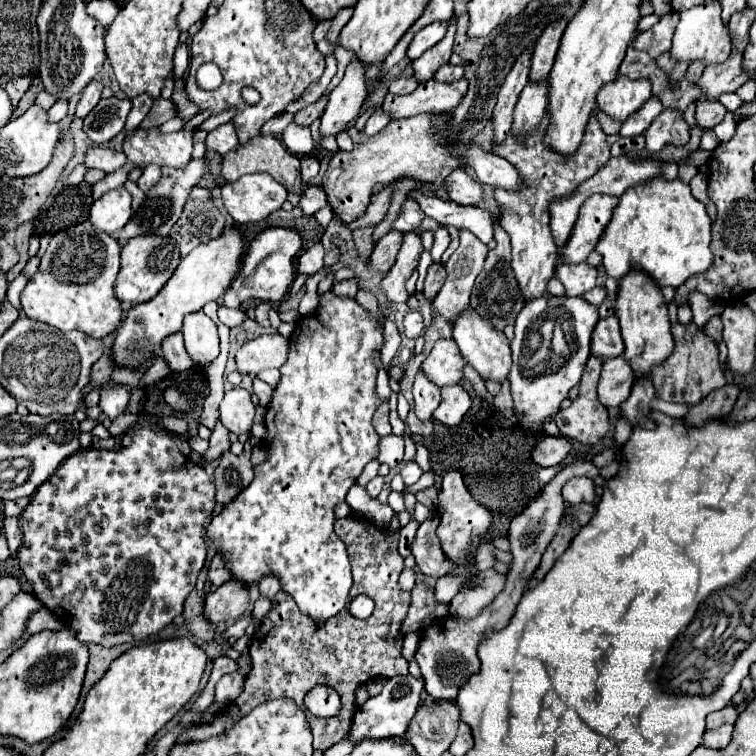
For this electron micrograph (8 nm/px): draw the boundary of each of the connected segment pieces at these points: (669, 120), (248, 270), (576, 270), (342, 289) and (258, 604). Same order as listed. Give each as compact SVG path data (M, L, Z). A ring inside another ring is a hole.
M663 110L661 116L645 130L645 148L651 154L661 152L665 146L683 146L689 142L689 126L675 110Z
M277 226L257 234L243 254L239 274L229 284L229 290L223 294L223 304L227 308L239 308L249 298L257 298L263 302L265 300L281 302L291 282L295 280L295 258L299 256L301 250L303 250L301 236L291 228Z
M561 264L557 266L557 278L563 282L567 296L583 296L595 288L597 268L589 264Z
M355 280L335 282L333 288L331 288L331 292L333 292L335 296L339 296L339 298L355 298L357 290L359 290L359 288L357 288L357 282L355 282Z
M259 596L258 600L254 604L252 614L259 620L259 624L263 622L263 618L267 618L269 610L271 608L271 601L268 598Z

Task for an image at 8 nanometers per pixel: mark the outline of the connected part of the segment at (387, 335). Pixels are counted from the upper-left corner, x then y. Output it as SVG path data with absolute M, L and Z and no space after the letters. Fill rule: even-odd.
M390 320L385 321L383 333L385 343L381 350L381 362L383 368L387 370L393 360L393 357L395 357L396 353L398 353L402 337L398 328L395 326L395 323Z

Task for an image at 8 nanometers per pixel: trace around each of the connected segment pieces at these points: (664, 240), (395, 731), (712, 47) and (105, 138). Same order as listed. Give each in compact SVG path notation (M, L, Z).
M655 178L653 182L629 188L613 212L611 222L605 226L597 244L601 264L609 278L621 280L631 274L633 266L643 270L659 288L681 286L693 274L703 274L713 264L711 244L711 218L705 204L699 202L687 184L679 178L667 182Z
M411 674L407 676L393 676L387 680L387 684L383 686L381 694L375 698L369 698L361 708L357 708L355 716L353 716L353 730L351 730L351 738L355 742L361 742L363 736L365 738L389 738L389 736L403 736L413 714L417 712L417 704L419 704L419 692L423 690L425 682L413 678Z
M719 2L713 4L703 4L703 6L693 6L691 10L685 10L681 14L681 20L675 28L675 36L673 36L673 46L669 50L673 60L683 60L683 62L695 62L701 60L707 66L709 64L721 64L729 58L731 54L731 38L729 38L729 30L721 20L721 6Z
M111 96L107 100L101 100L85 116L83 130L85 130L85 134L93 142L105 144L105 142L109 142L111 138L115 138L123 130L129 110L131 110L131 102L127 98L119 100L119 98Z

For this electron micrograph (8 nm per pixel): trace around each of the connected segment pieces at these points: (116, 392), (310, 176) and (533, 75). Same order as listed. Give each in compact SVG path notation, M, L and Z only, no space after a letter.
M103 386L101 388L99 408L109 420L115 420L117 416L121 416L127 408L127 402L129 402L127 388L123 388L123 386Z
M315 156L301 158L301 178L303 178L303 184L313 184L317 172L319 172L319 160Z
M557 20L557 22L553 22L553 24L541 34L541 38L537 40L537 44L535 44L535 48L533 48L531 70L529 70L529 80L531 80L531 82L545 82L545 80L547 80L565 26L567 26L565 20L563 20L563 22Z

